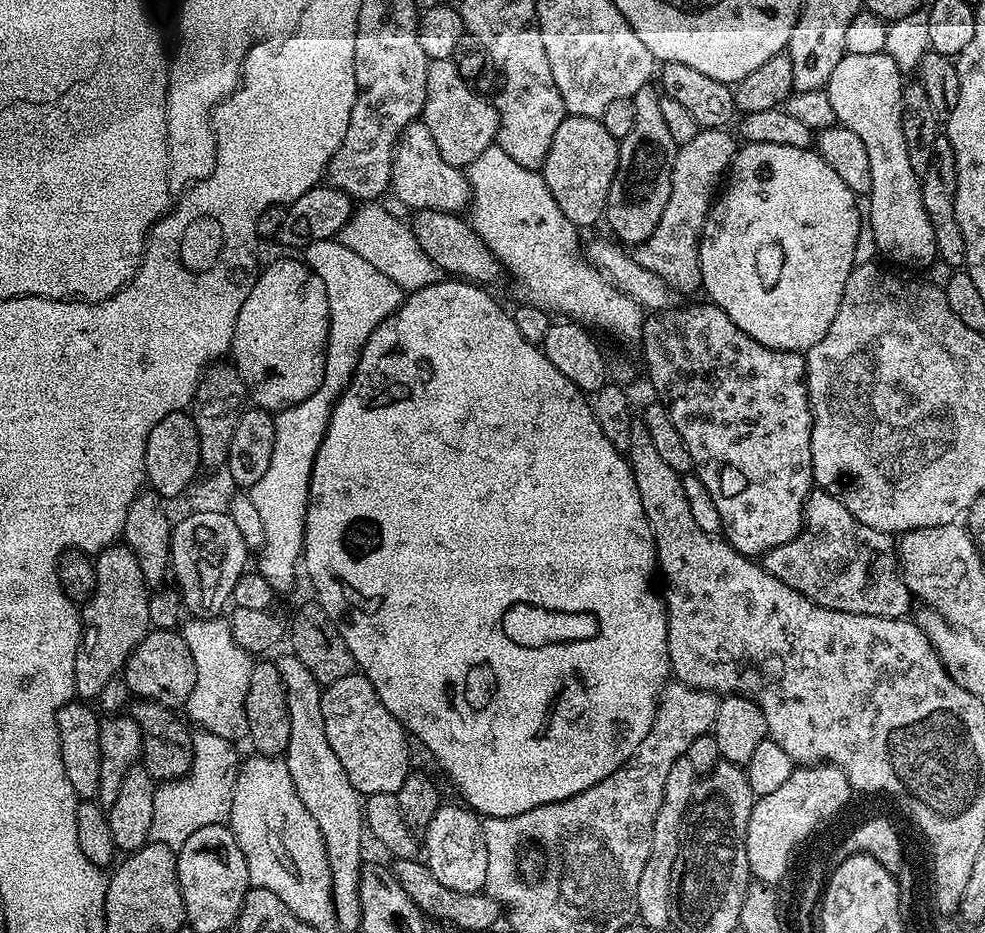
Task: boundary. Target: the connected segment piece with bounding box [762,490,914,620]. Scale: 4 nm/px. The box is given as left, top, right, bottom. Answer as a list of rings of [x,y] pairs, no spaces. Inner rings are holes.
[[[823,490],[809,492],[808,501],[804,504],[804,527],[800,533],[790,542],[764,553],[762,563],[767,572],[774,574],[774,578],[823,608],[850,614],[885,616],[891,620],[907,617],[913,611],[914,593],[900,573],[898,544],[893,533],[874,530],[858,522],[837,496]]]

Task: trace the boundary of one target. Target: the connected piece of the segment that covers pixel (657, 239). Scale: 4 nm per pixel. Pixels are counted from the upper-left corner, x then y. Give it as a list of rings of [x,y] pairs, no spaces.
[[[706,128],[692,141],[677,147],[670,202],[666,202],[666,210],[662,210],[662,218],[654,234],[650,234],[650,238],[634,248],[638,266],[646,266],[646,270],[658,274],[658,278],[665,280],[680,294],[696,291],[699,293],[702,288],[700,236],[704,233],[704,223],[714,203],[714,197],[736,158],[738,144],[734,136],[732,141],[730,133],[731,131],[722,128]]]

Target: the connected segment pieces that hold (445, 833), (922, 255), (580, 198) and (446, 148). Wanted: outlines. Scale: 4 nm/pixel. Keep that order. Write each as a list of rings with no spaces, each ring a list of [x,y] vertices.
[[[442,804],[430,820],[424,839],[426,839],[424,858],[428,869],[442,886],[459,893],[483,891],[486,882],[487,855],[483,823],[477,813],[460,804],[458,806]]]
[[[887,52],[844,55],[834,74],[830,74],[826,91],[834,106],[836,123],[854,130],[866,146],[870,157],[870,190],[866,197],[866,224],[872,227],[872,240],[888,260],[908,268],[927,269],[937,259],[934,226],[922,206],[920,177],[910,166],[906,138],[902,135],[902,102],[905,73]]]
[[[565,115],[558,130],[554,130],[542,175],[550,194],[554,194],[554,202],[558,202],[558,210],[562,210],[577,229],[585,230],[605,215],[619,157],[620,141],[607,132],[597,117]]]
[[[455,59],[433,60],[428,66],[426,78],[426,106],[422,123],[430,130],[438,154],[450,166],[464,170],[487,148],[496,144],[496,131],[500,119],[491,99],[483,100],[473,85],[458,74]]]

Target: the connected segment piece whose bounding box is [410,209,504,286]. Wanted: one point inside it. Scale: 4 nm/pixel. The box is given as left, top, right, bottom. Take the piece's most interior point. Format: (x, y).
(449, 242)

